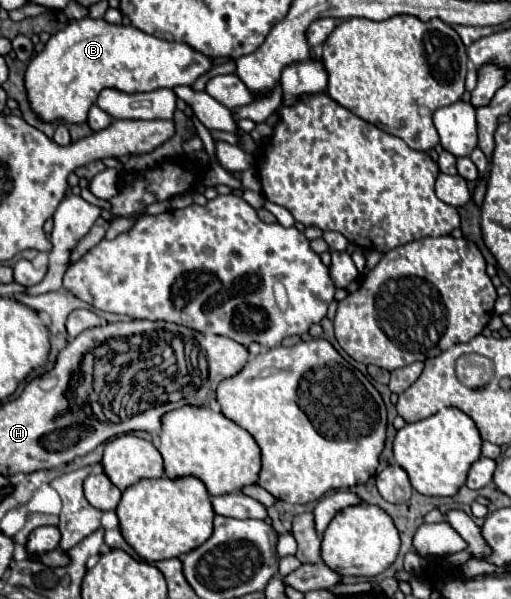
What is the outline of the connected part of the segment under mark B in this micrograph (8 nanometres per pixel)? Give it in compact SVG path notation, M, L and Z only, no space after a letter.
M82 18L76 22L66 24L62 30L58 30L48 42L46 48L34 56L28 64L24 86L28 94L28 102L32 112L42 122L64 122L64 124L84 124L90 106L96 102L98 94L106 88L114 88L126 94L134 92L152 92L158 88L174 88L180 84L190 86L198 76L202 76L210 68L210 58L204 54L192 50L188 44L168 42L156 36L150 36L134 26L116 26L106 20L94 20L94 18Z

